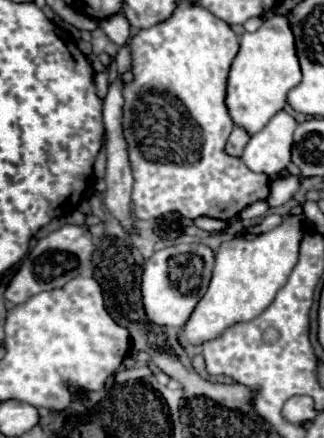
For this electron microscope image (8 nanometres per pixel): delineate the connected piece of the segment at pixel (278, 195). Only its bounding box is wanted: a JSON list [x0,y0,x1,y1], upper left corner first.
[268,177,300,207]

